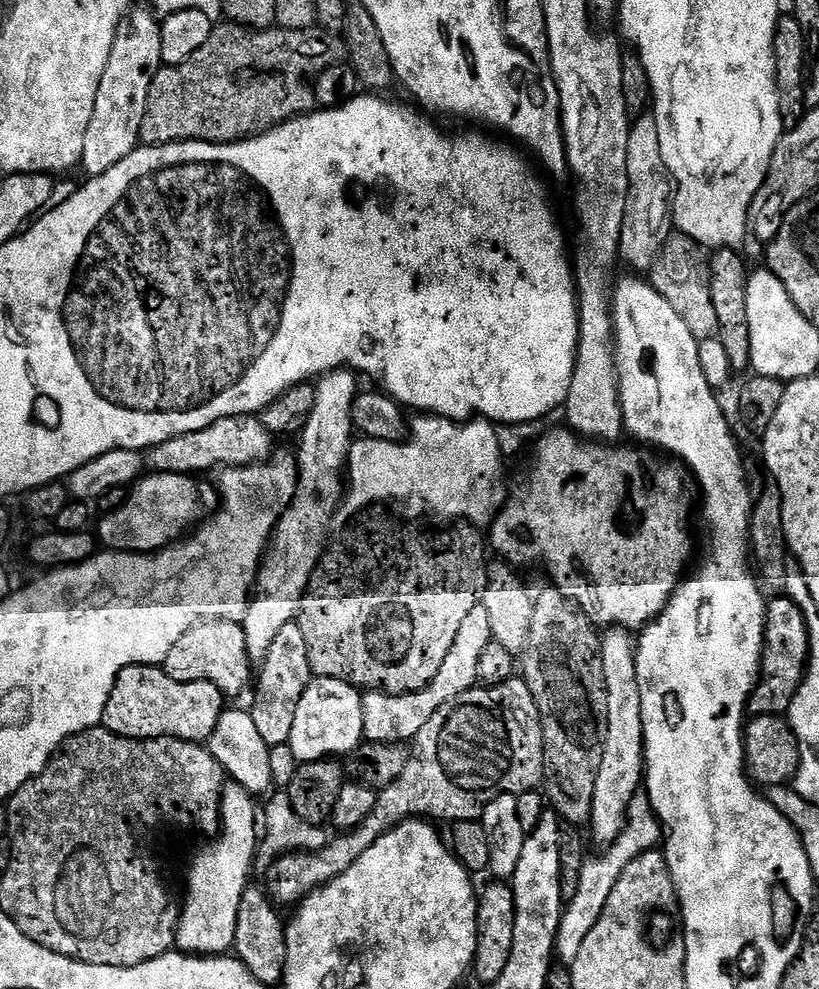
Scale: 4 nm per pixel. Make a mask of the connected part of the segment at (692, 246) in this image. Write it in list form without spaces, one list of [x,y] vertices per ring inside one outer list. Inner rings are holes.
[[[673,234],[662,246],[658,258],[654,262],[650,273],[650,283],[666,302],[686,322],[690,334],[696,340],[715,340],[720,335],[718,330],[718,314],[714,311],[714,301],[710,298],[710,266],[709,253],[700,243],[691,240],[683,234]]]

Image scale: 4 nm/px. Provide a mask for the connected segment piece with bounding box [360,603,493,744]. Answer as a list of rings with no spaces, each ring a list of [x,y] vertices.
[[[483,603],[474,606],[469,616],[462,622],[458,634],[454,637],[454,646],[450,646],[450,654],[446,654],[446,662],[442,662],[442,670],[430,683],[417,692],[407,692],[395,696],[389,692],[365,691],[361,695],[362,726],[364,740],[370,744],[404,744],[416,739],[416,736],[454,698],[466,694],[478,684],[478,662],[488,644],[493,643],[490,630],[490,617],[486,615]]]

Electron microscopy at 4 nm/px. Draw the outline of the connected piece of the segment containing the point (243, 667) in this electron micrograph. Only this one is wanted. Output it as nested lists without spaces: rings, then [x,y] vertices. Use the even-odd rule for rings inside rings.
[[[210,620],[195,624],[182,638],[174,644],[174,650],[166,654],[162,665],[164,672],[174,678],[174,682],[214,682],[225,698],[232,698],[239,692],[249,691],[254,680],[254,662],[246,650],[246,634],[243,623],[235,624],[229,620]]]

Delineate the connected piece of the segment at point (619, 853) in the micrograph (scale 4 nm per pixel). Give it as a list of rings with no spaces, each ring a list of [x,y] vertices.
[[[637,794],[628,807],[628,817],[624,823],[622,834],[618,834],[618,838],[605,851],[608,853],[605,856],[596,856],[593,860],[591,857],[584,861],[582,878],[578,882],[578,894],[574,894],[574,898],[567,901],[560,917],[556,935],[556,956],[564,959],[561,961],[570,962],[574,958],[578,958],[578,950],[582,950],[582,942],[586,942],[586,934],[590,934],[590,930],[594,930],[594,922],[598,922],[598,918],[610,898],[610,890],[614,890],[622,870],[626,870],[626,866],[630,866],[630,862],[641,856],[643,852],[653,851],[661,843],[661,840],[662,829],[659,818],[654,814],[647,795]]]

